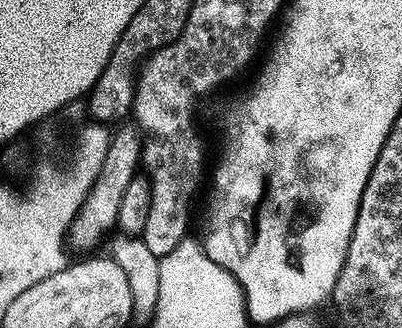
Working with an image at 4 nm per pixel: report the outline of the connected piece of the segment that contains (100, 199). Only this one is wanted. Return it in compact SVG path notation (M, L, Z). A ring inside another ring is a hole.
M127 126L116 127L110 133L111 141L106 151L105 162L102 163L100 173L97 174L96 181L93 182L84 204L77 210L70 228L66 231L65 240L68 245L74 246L76 243L81 250L95 248L102 242L103 235L110 228L116 227L115 219L117 210L121 206L121 197L125 195L129 182L141 168L140 133L134 127L131 127L132 129L123 127Z

